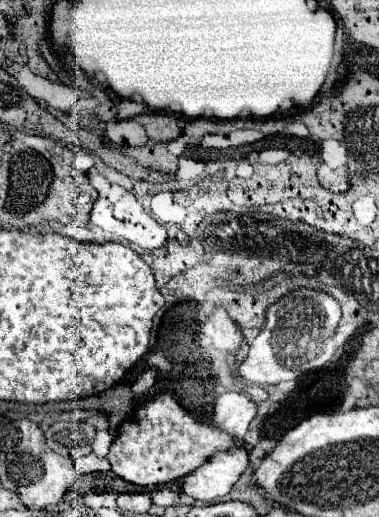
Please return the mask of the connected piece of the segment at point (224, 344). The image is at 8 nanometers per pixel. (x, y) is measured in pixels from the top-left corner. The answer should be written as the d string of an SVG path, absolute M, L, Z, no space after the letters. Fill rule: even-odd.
M219 306L203 324L201 330L205 336L209 336L213 340L213 346L223 350L223 352L237 352L241 346L241 330L237 328L237 324L229 318L227 310L223 306Z

